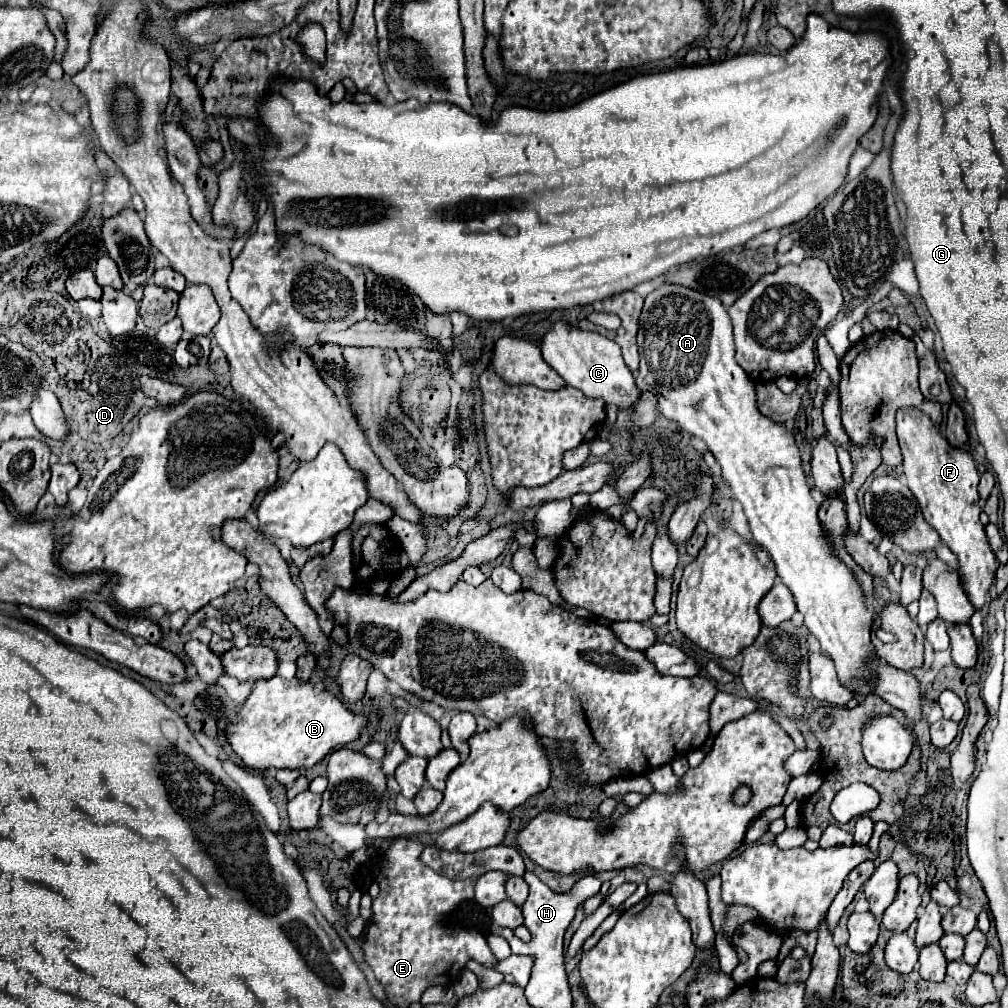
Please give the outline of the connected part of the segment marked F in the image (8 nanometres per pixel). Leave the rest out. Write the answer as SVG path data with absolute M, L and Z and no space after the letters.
M910 410L898 416L896 434L904 454L904 476L908 478L908 488L914 492L926 522L940 534L942 542L956 554L960 568L960 580L966 596L976 610L986 606L986 596L990 592L998 562L988 544L984 526L980 524L978 506L978 470L974 458L964 448L952 448L932 420L920 412Z

